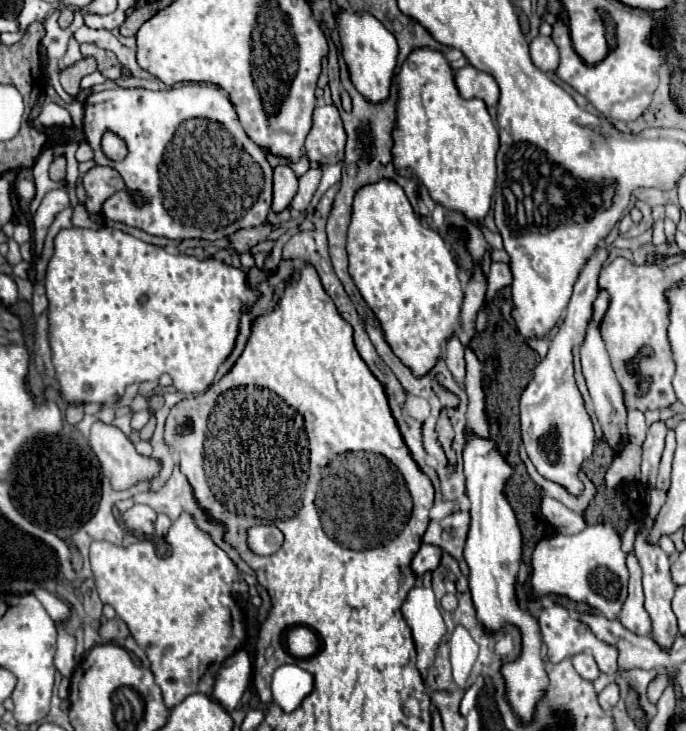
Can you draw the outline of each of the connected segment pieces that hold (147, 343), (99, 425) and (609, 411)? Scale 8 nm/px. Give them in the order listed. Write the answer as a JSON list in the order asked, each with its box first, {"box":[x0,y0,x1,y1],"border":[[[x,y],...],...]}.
[{"box":[46,227,258,403],"border":[[[70,227],[70,229],[62,229],[56,239],[54,239],[54,255],[48,261],[48,269],[46,269],[46,295],[48,295],[48,317],[50,317],[50,345],[52,345],[52,361],[56,367],[56,375],[58,381],[62,385],[62,397],[68,403],[114,403],[122,397],[126,385],[130,383],[142,383],[142,381],[156,381],[162,373],[168,373],[174,381],[176,391],[186,393],[186,395],[198,395],[204,393],[220,363],[230,355],[236,335],[238,335],[238,321],[240,321],[240,313],[244,305],[254,303],[254,299],[258,297],[256,291],[248,289],[246,285],[246,273],[240,269],[234,269],[226,263],[214,261],[212,258],[198,259],[183,253],[168,253],[162,247],[144,243],[132,235],[126,235],[118,229],[112,227],[102,227],[98,231],[94,229],[78,229],[78,227]]]},{"box":[90,421,160,491],"border":[[[96,421],[92,425],[90,431],[90,449],[94,451],[96,459],[100,461],[100,469],[110,477],[110,485],[114,491],[126,491],[130,487],[134,487],[136,483],[146,483],[150,479],[154,479],[160,473],[160,459],[154,457],[146,457],[140,455],[134,447],[134,443],[128,439],[128,435],[124,435],[116,425],[104,423],[104,421]]]},{"box":[580,319,628,449],"border":[[[590,319],[588,329],[586,329],[586,337],[580,345],[580,359],[582,359],[582,373],[586,377],[586,385],[588,385],[588,391],[592,397],[592,407],[594,407],[594,413],[596,413],[598,423],[602,427],[602,433],[614,449],[622,449],[620,443],[628,439],[626,405],[624,405],[624,397],[622,397],[622,387],[616,379],[616,373],[612,371],[612,363],[610,363],[608,351],[604,347],[604,339],[600,339],[600,323],[596,323],[594,319]]]}]

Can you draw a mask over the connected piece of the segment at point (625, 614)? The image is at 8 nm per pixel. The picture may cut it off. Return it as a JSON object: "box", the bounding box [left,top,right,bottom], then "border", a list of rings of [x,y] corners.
{"box":[620,551,652,635],"border":[[[634,551],[628,553],[626,567],[630,571],[630,581],[628,581],[628,597],[626,597],[624,607],[620,611],[620,623],[636,635],[648,635],[652,623],[650,623],[648,613],[644,611],[642,571],[640,571],[640,563],[638,563]]]}

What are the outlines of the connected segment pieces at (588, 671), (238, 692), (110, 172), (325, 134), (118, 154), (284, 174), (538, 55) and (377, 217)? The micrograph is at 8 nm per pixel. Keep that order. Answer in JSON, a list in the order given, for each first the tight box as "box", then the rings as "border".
[{"box":[572,653,600,681],"border":[[[578,653],[572,657],[572,665],[574,669],[588,681],[594,681],[598,675],[600,675],[600,669],[594,661],[594,657],[590,653]]]},{"box":[212,649,252,711],"border":[[[244,649],[230,655],[218,669],[218,679],[212,689],[212,697],[220,701],[228,711],[234,711],[244,691],[252,681],[252,661]]]},{"box":[82,165,124,213],"border":[[[94,165],[82,177],[82,185],[88,195],[88,199],[84,203],[88,213],[100,213],[104,199],[108,199],[110,195],[124,189],[124,181],[120,179],[120,173],[112,167],[102,167],[102,165]]]},{"box":[304,105,346,165],"border":[[[318,105],[304,145],[308,159],[318,165],[338,163],[344,159],[344,143],[346,131],[336,105]]]},{"box":[102,133,126,161],"border":[[[106,133],[106,135],[104,135],[104,139],[102,139],[102,149],[104,149],[106,157],[110,157],[110,159],[114,159],[114,161],[124,159],[124,155],[126,155],[126,145],[124,145],[124,141],[118,139],[118,137],[112,135],[112,133]]]},{"box":[272,165,298,211],"border":[[[278,165],[274,169],[274,203],[272,211],[282,211],[292,203],[292,197],[298,191],[298,177],[290,165]]]},{"box":[530,37,558,73],"border":[[[536,37],[530,43],[530,55],[534,65],[546,73],[558,67],[558,47],[554,45],[552,37]]]},{"box":[346,179,464,377],"border":[[[380,179],[380,183],[368,183],[368,187],[360,187],[356,193],[346,249],[350,257],[350,275],[368,307],[378,317],[388,345],[400,357],[400,361],[412,369],[414,375],[420,377],[428,373],[442,353],[442,343],[456,331],[464,297],[450,247],[444,243],[438,231],[420,225],[420,219],[416,217],[398,183]]]}]

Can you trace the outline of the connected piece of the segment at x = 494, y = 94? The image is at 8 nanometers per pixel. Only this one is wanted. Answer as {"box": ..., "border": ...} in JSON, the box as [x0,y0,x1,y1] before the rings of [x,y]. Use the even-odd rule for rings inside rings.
{"box":[456,65,498,107],"border":[[[466,65],[456,71],[456,87],[464,99],[478,97],[488,107],[498,103],[498,85],[492,75],[478,71],[472,65]]]}

